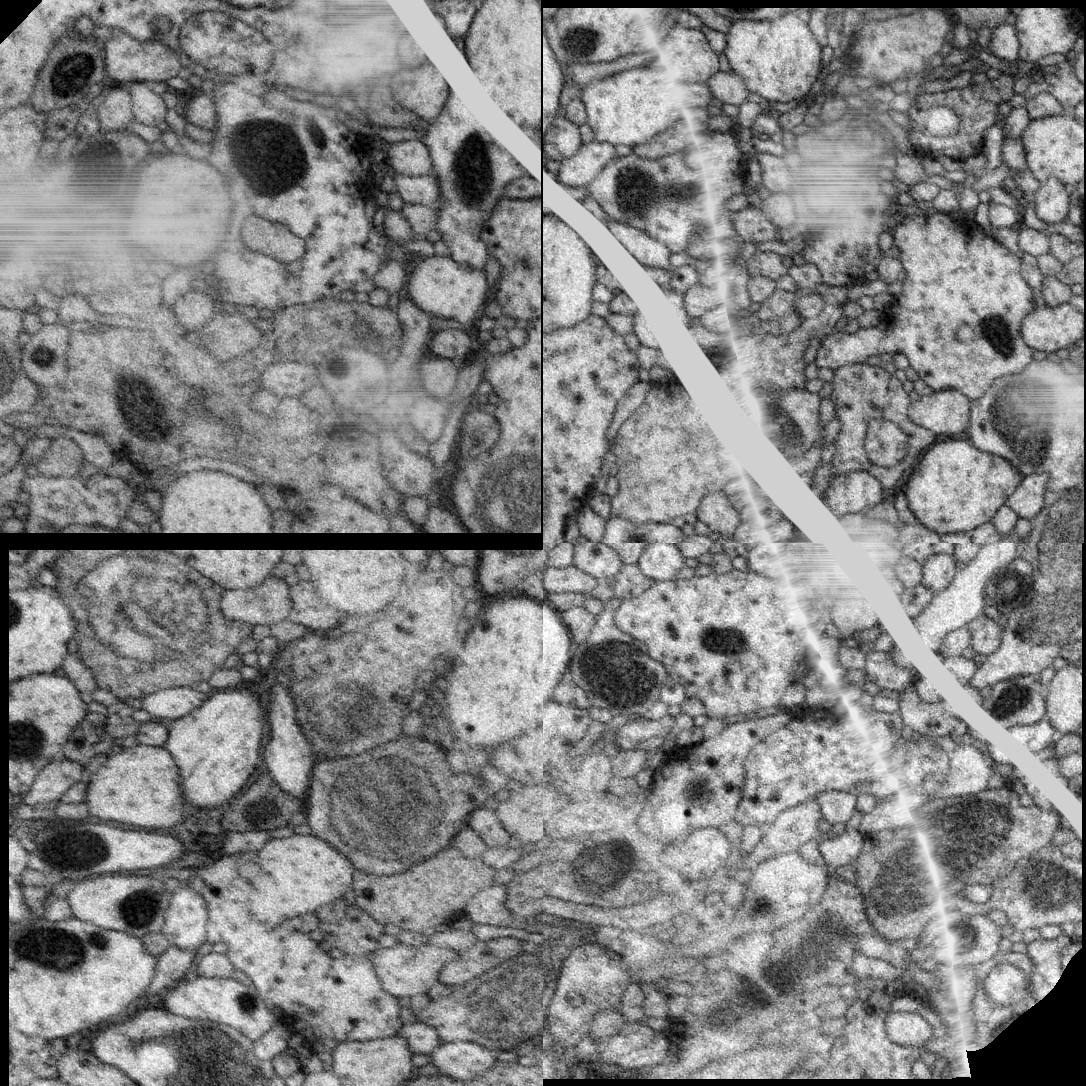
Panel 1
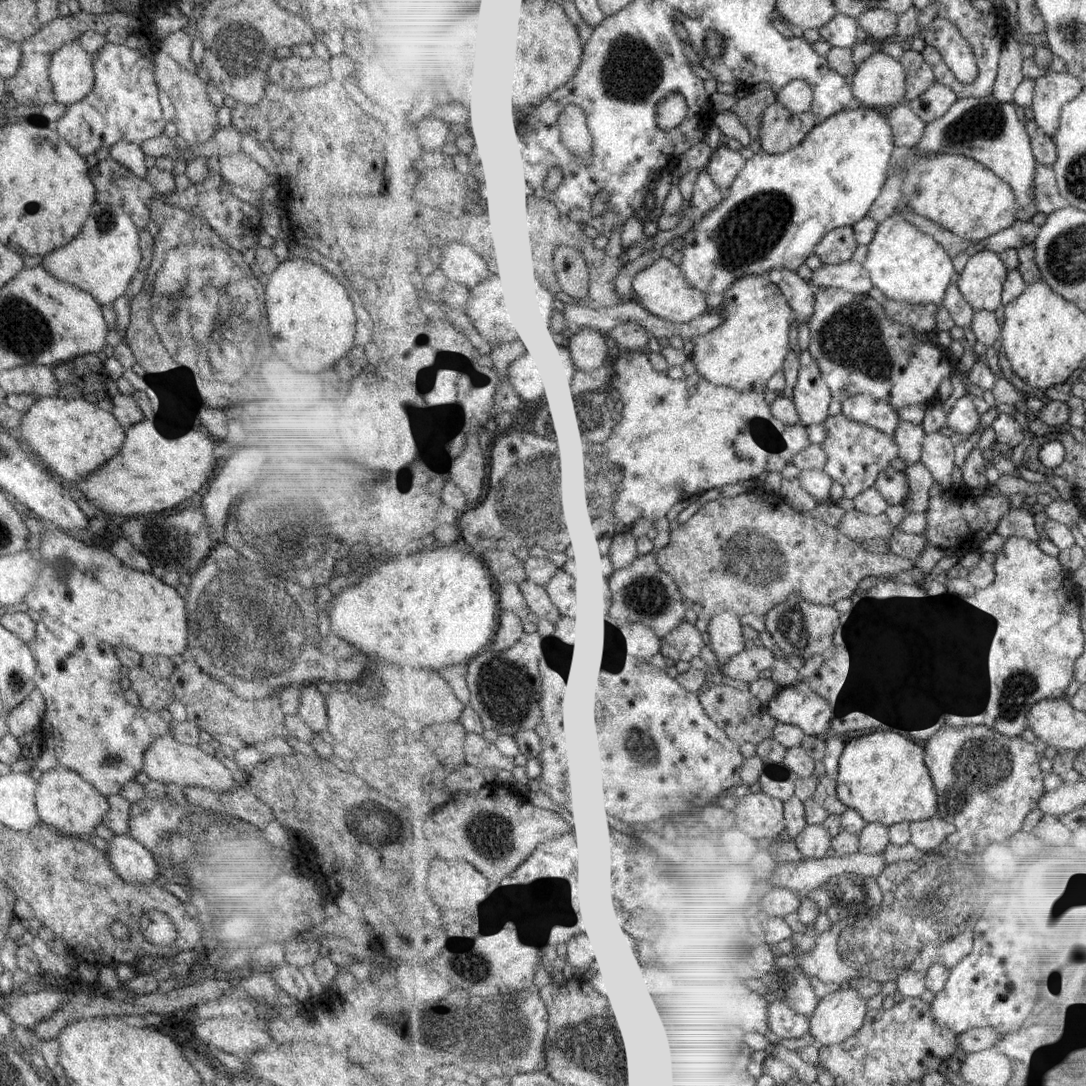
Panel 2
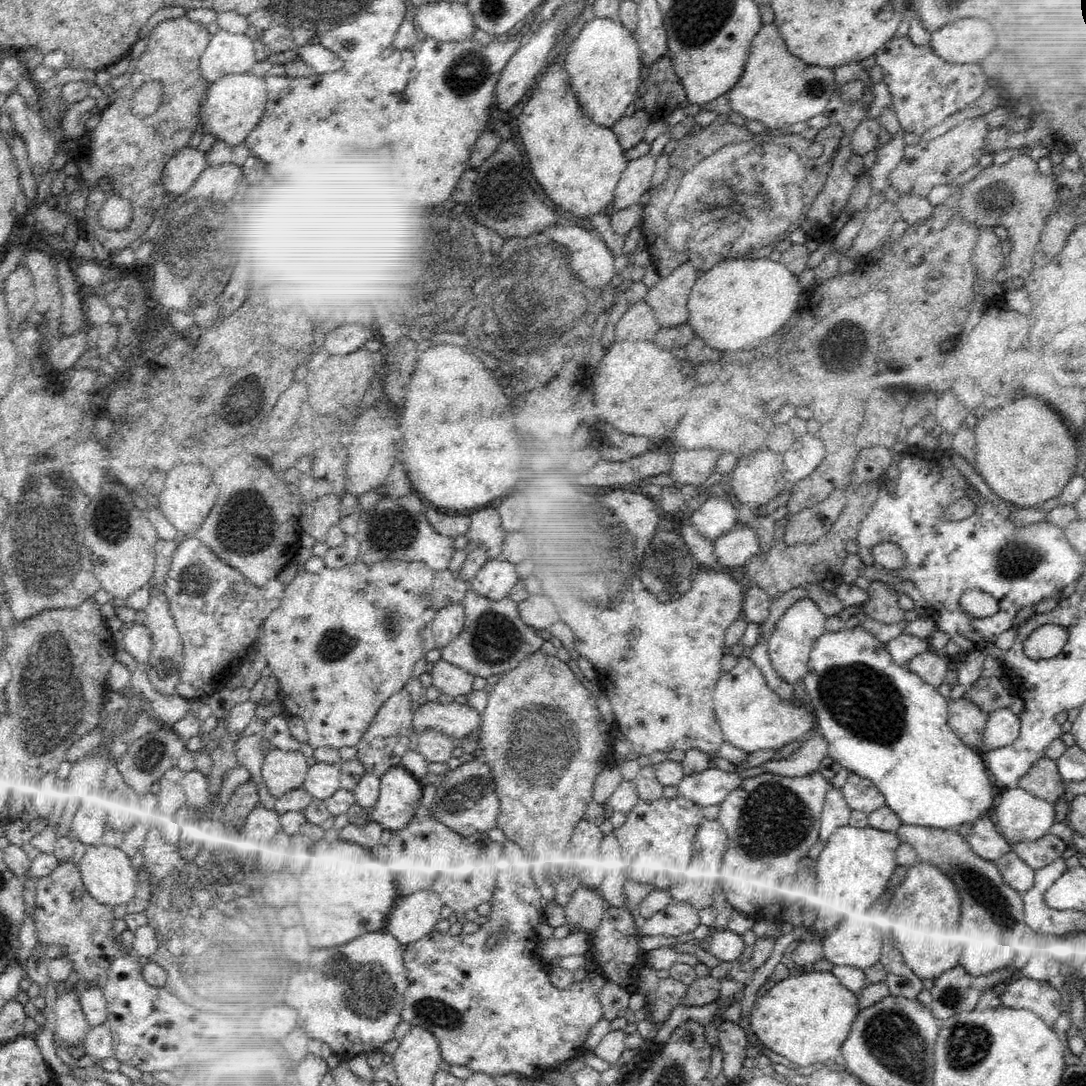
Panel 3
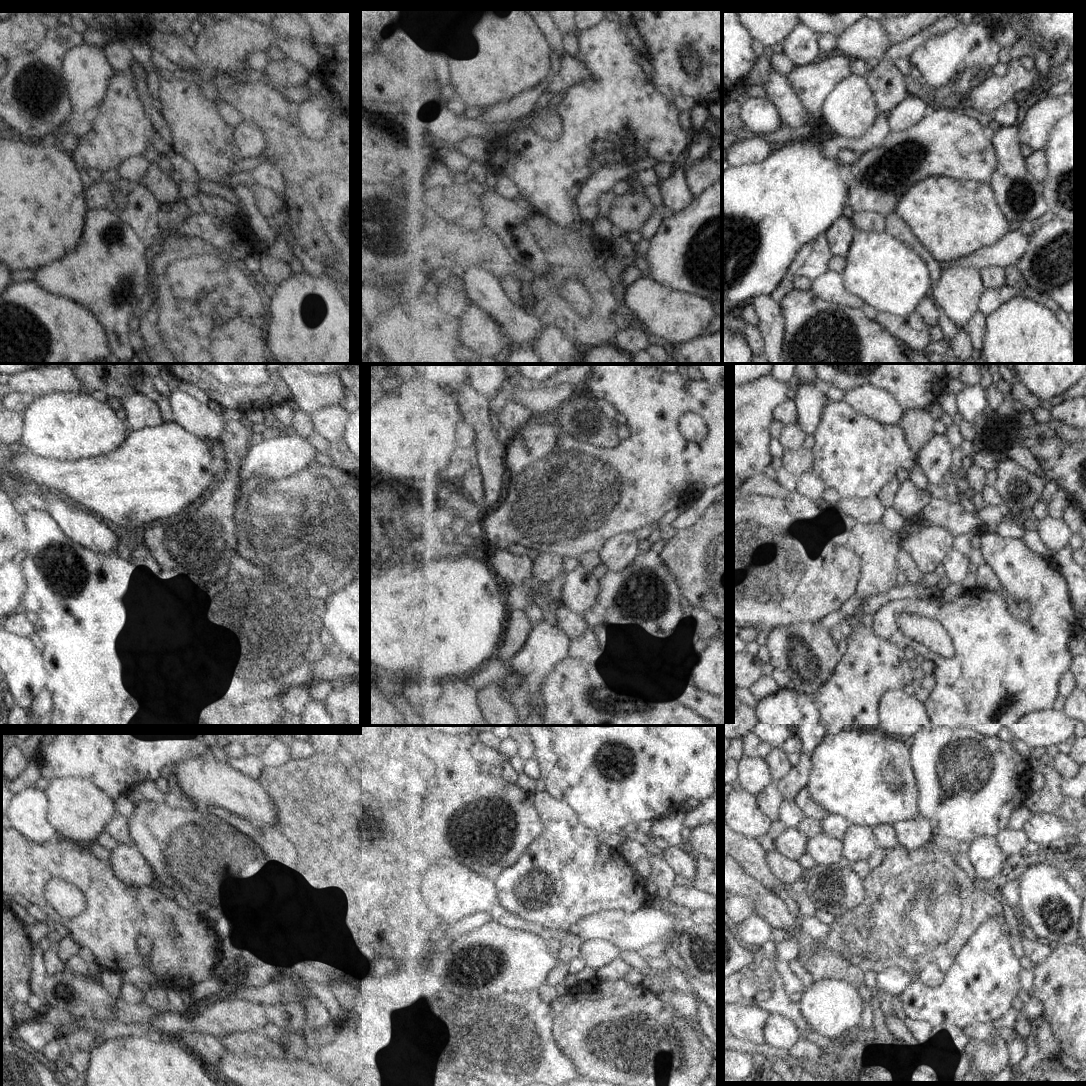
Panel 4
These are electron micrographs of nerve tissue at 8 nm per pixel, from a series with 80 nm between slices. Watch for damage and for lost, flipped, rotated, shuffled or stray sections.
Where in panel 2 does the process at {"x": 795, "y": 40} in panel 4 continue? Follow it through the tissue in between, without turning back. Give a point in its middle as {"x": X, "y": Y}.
{"x": 842, "y": 32}

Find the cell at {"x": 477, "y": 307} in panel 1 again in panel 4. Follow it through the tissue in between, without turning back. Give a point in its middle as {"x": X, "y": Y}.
{"x": 679, "y": 316}

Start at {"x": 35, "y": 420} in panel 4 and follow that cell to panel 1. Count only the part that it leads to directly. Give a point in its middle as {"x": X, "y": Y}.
{"x": 140, "y": 787}

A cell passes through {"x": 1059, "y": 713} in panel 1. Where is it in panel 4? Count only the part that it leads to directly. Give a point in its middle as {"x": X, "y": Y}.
{"x": 833, "y": 1008}

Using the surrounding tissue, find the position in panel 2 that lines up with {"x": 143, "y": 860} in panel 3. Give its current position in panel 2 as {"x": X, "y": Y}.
{"x": 832, "y": 977}

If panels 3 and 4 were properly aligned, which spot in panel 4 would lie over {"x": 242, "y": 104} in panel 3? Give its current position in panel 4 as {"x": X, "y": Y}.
{"x": 78, "y": 802}

